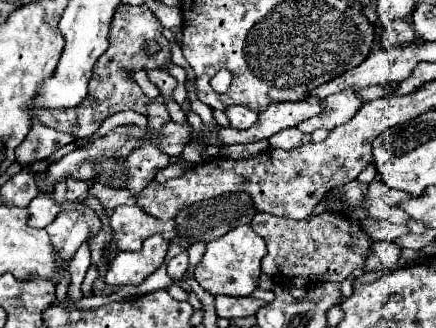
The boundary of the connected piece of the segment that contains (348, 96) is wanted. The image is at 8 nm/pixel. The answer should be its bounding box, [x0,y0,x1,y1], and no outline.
[297,90,363,134]

